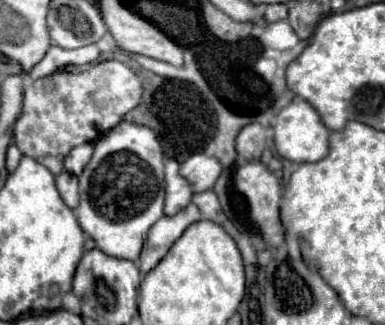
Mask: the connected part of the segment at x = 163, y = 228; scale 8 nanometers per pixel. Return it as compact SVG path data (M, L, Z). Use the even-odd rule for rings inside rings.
M190 203L184 211L172 215L172 217L162 217L148 231L148 237L146 237L140 257L138 257L138 269L142 273L148 273L152 267L156 267L156 263L168 253L168 249L184 233L184 229L200 219L202 219L202 215L194 203Z

